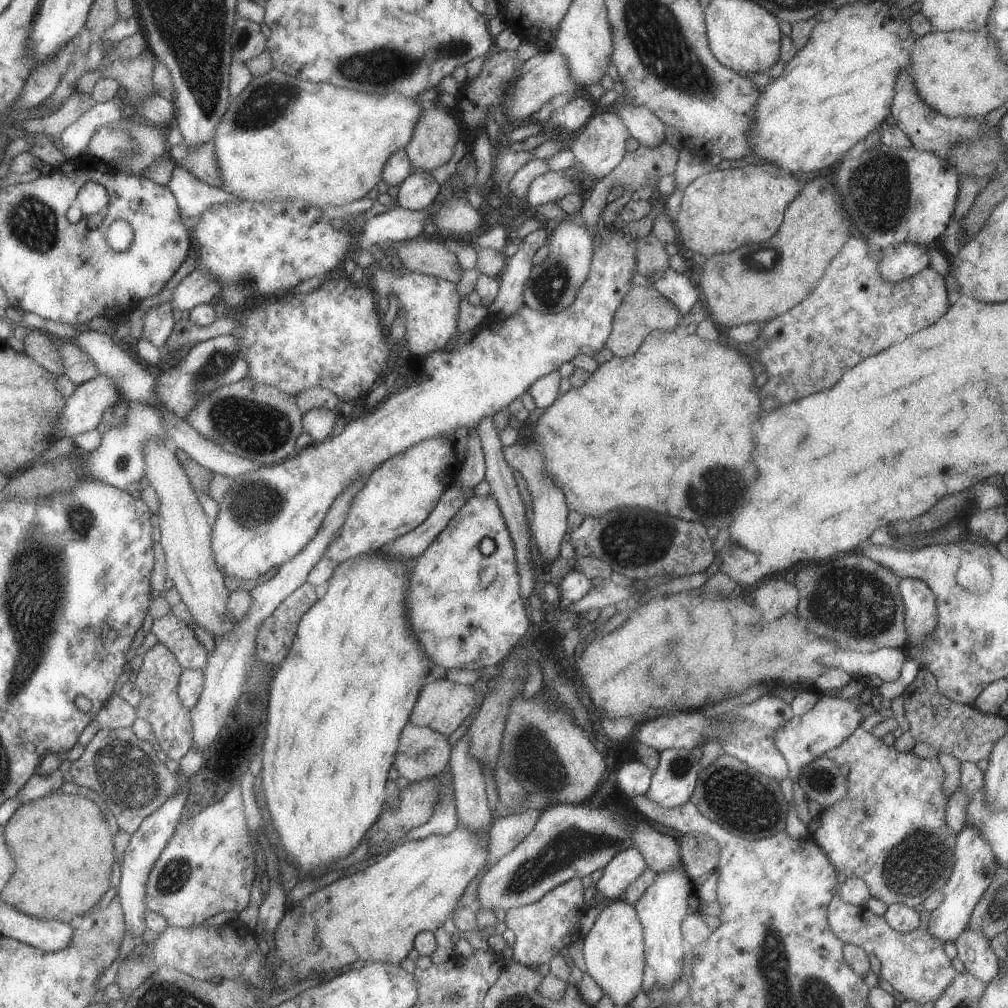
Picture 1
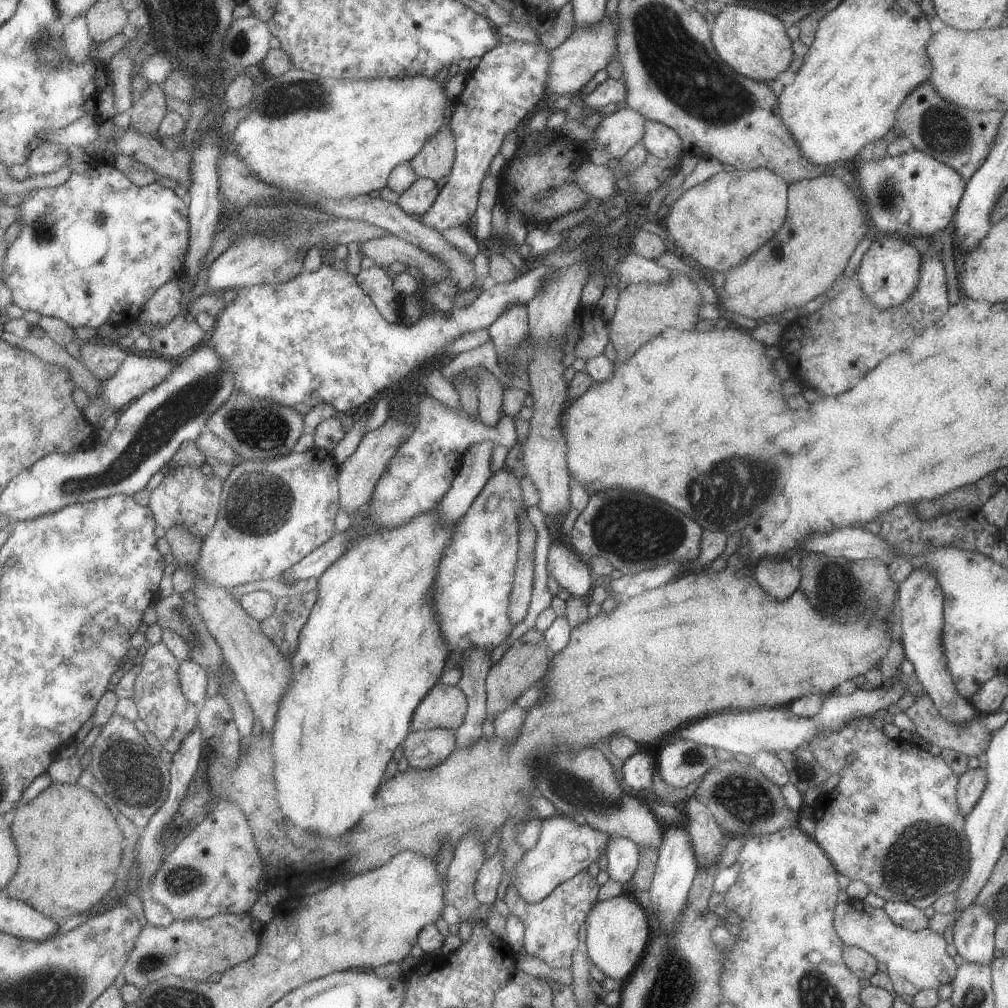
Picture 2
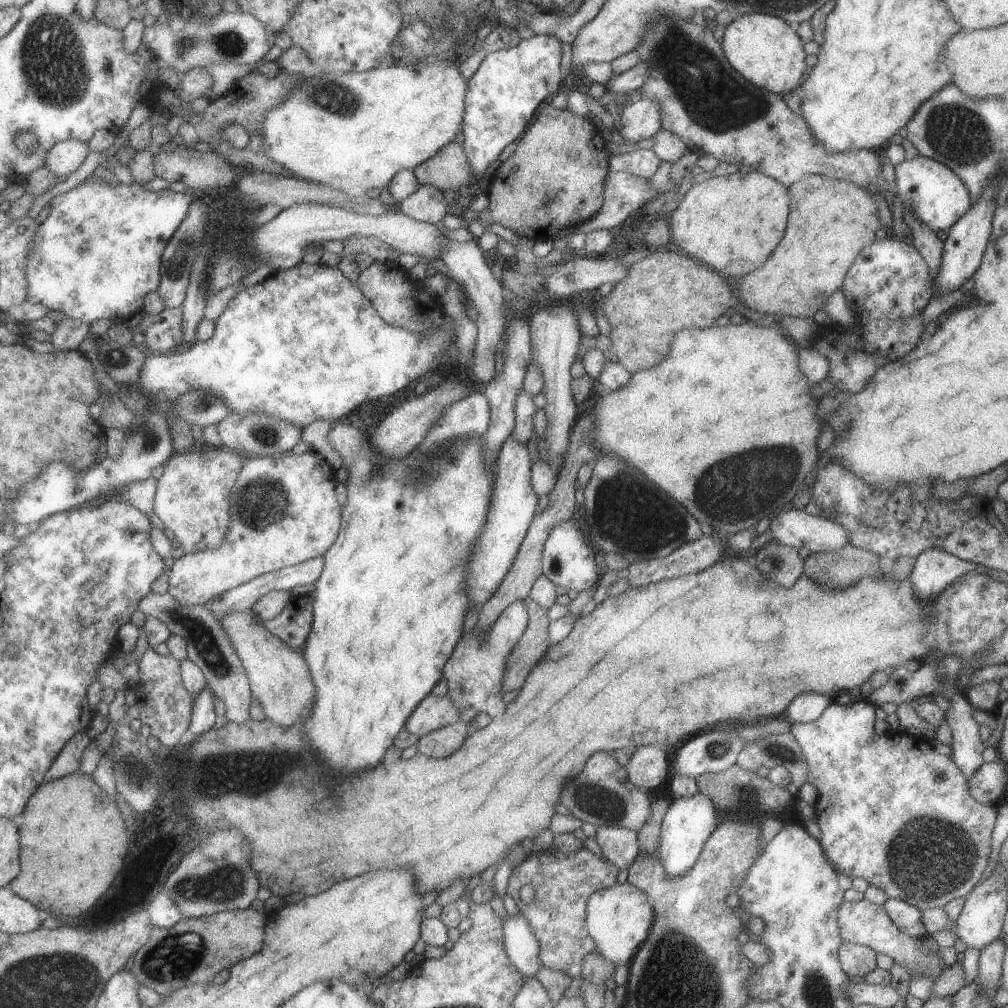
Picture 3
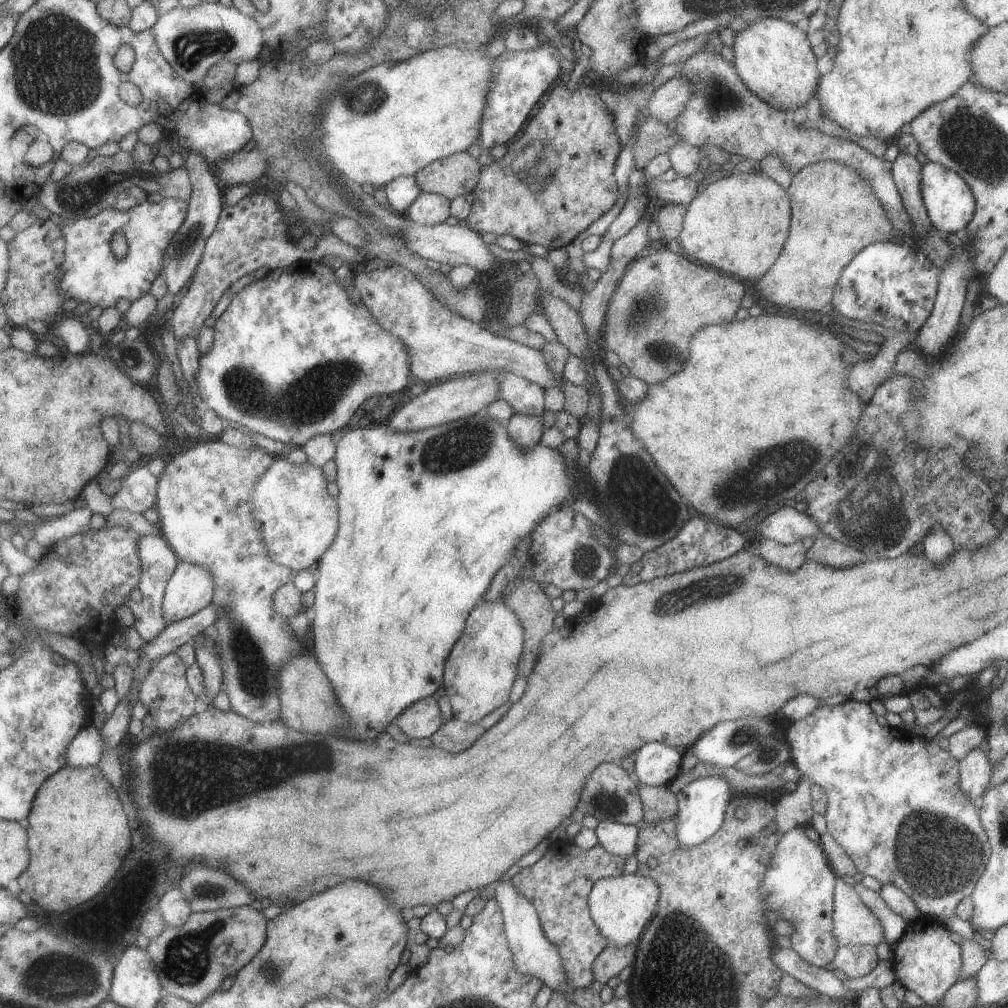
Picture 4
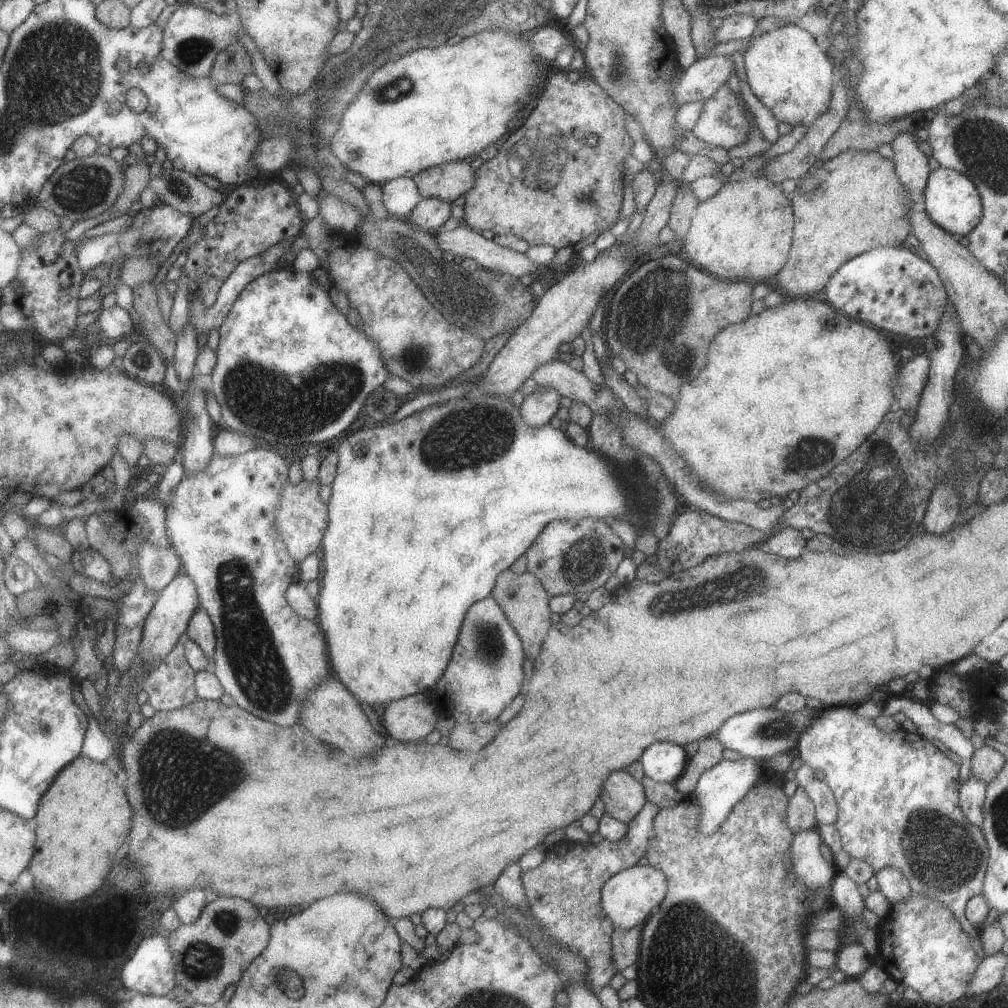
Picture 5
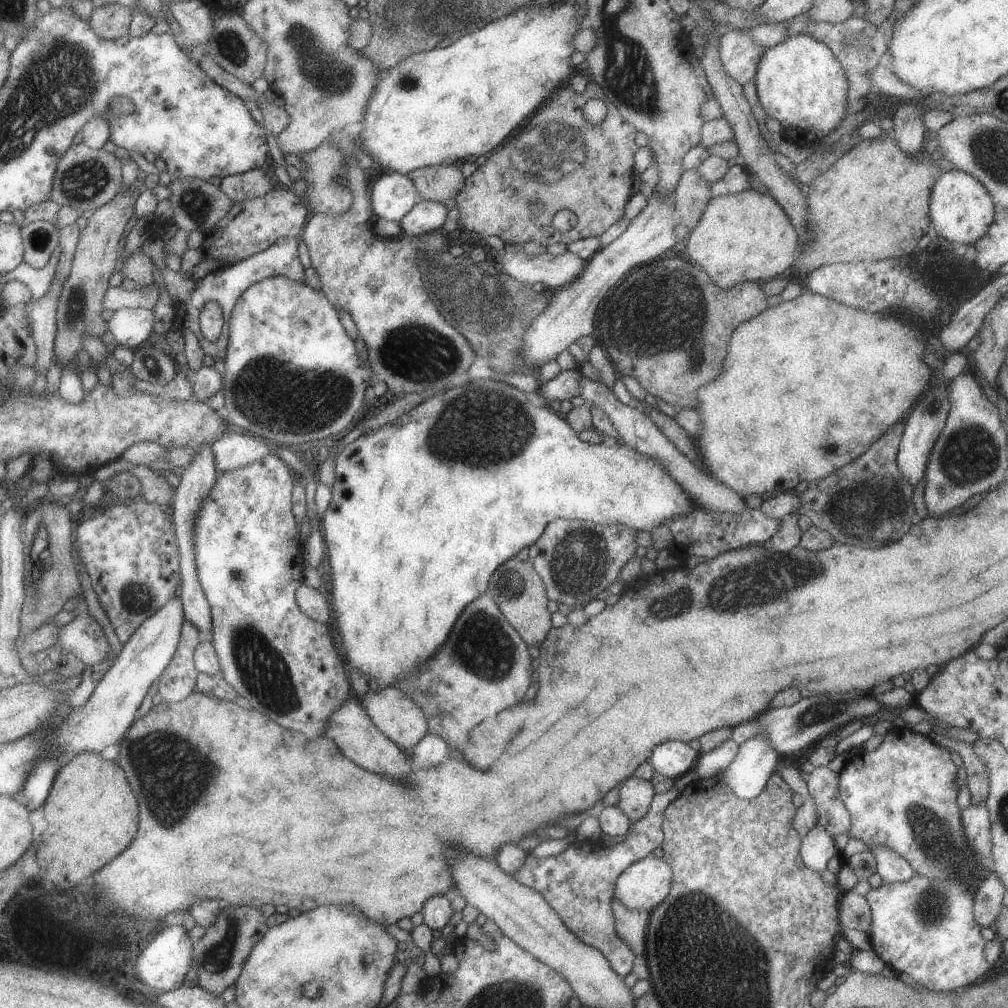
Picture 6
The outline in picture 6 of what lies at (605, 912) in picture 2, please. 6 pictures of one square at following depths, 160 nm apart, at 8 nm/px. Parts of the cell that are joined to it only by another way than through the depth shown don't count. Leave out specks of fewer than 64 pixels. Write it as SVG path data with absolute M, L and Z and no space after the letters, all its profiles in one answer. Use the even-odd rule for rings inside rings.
M649 853L618 874L613 897L628 909L650 912L667 896L671 881L670 866L661 857Z

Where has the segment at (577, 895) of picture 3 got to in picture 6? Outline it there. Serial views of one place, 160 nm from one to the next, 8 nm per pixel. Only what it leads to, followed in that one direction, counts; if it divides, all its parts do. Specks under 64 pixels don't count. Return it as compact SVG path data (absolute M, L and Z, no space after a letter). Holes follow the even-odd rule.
M674 786L664 793L655 793L646 815L632 823L626 839L619 844L605 848L600 842L584 840L570 843L563 852L555 856L534 858L527 854L523 864L511 874L519 884L539 892L561 922L581 942L599 949L611 968L622 978L631 972L637 956L614 929L615 921L610 904L614 896L615 879L632 862L637 862L654 848L661 846L664 837L663 811L678 794Z

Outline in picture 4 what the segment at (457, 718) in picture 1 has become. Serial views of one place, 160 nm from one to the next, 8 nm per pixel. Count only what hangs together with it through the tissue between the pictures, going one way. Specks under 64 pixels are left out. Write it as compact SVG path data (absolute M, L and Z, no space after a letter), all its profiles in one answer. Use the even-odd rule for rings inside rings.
M426 697L407 706L394 724L409 739L430 738L441 726L442 715L435 697Z

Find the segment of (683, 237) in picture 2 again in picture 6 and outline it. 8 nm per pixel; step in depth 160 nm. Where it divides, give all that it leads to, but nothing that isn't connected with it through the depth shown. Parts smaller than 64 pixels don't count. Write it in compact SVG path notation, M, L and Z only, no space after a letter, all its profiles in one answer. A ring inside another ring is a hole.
M747 189L711 197L698 223L689 231L685 258L699 265L720 289L745 281L762 283L779 276L796 259L797 233L789 217L766 191Z

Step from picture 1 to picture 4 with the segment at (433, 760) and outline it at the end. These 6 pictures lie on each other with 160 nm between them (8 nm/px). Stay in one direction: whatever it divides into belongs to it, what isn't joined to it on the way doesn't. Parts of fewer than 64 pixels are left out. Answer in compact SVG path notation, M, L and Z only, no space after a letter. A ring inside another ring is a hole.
M452 718L430 737L431 747L439 748L443 752L459 753L465 751L484 730L477 723L467 724Z

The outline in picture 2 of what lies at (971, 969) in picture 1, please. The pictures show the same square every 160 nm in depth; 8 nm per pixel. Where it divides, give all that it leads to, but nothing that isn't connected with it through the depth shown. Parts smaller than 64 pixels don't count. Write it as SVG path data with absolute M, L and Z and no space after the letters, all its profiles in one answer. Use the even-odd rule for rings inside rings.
M973 903L959 912L947 938L965 963L990 964L996 949L995 928L991 914L983 906Z

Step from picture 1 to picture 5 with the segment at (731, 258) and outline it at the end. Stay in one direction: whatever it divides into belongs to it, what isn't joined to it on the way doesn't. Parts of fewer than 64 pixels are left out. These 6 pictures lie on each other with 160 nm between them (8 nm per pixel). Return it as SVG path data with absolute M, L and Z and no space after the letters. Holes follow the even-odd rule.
M876 149L870 151L856 151L856 150L844 150L839 154L836 154L833 158L818 161L813 165L802 177L796 178L795 188L788 194L789 201L794 216L794 223L792 228L792 245L788 252L787 260L783 265L783 268L774 276L771 280L775 288L779 288L785 296L788 298L795 297L811 297L821 296L823 285L827 282L827 279L841 266L844 262L851 260L854 256L866 253L868 250L877 247L901 247L904 246L903 241L907 238L907 234L911 234L911 227L908 217L908 209L912 206L909 191L904 187L904 184L898 179L897 173L894 169L892 160L883 158Z

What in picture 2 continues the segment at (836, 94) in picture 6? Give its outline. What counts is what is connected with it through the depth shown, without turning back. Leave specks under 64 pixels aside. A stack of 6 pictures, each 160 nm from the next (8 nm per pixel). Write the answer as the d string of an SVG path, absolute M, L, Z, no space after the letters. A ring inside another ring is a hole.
M721 5L715 14L710 38L715 52L732 71L750 80L769 84L785 72L795 56L786 28L775 16L764 11L736 5Z

